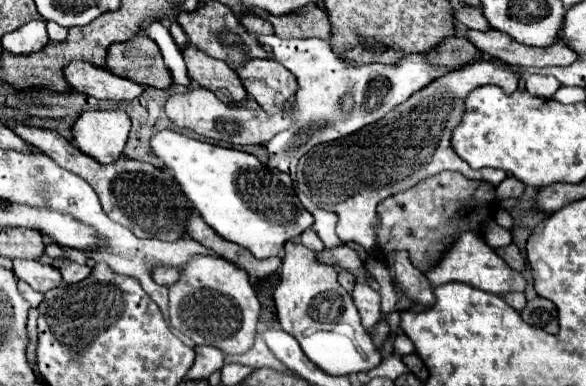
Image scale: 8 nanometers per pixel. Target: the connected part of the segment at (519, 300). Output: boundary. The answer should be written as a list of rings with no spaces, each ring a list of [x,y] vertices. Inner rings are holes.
[[[506,293],[506,295],[504,295],[504,301],[506,301],[510,307],[514,307],[516,311],[522,311],[524,305],[526,305],[524,293]]]

